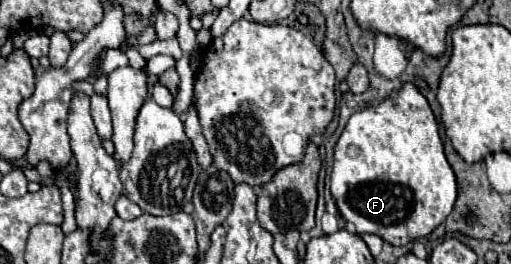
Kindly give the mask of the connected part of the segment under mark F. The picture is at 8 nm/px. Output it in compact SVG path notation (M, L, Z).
M406 82L396 96L352 114L334 148L330 192L344 220L352 222L358 234L376 234L394 246L428 236L446 220L456 202L458 186L454 170L446 160L432 108L414 84Z

